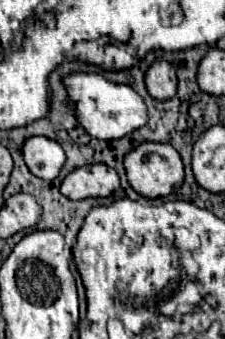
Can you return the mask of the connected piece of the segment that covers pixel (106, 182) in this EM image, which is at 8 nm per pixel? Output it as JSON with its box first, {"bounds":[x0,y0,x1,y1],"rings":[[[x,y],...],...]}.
{"bounds":[61,163,119,199],"rings":[[[103,163],[77,167],[61,181],[61,193],[69,199],[109,197],[117,187],[119,187],[117,171]]]}

